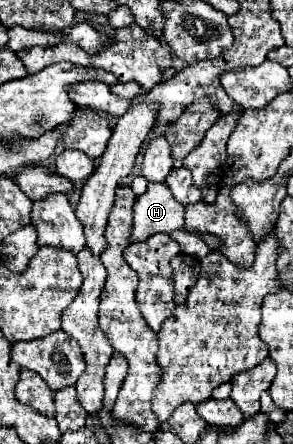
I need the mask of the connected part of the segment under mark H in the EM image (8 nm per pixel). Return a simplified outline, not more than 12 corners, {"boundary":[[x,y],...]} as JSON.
{"boundary":[[164,183],[136,199],[130,241],[182,229],[184,207]]}

